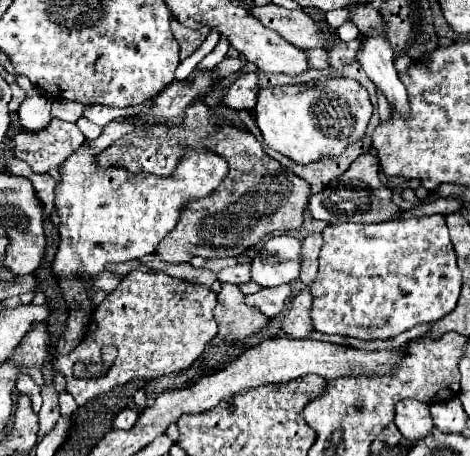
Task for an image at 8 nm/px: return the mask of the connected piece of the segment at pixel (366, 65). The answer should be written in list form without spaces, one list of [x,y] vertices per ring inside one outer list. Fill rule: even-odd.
[[[364,37],[358,63],[370,77],[370,81],[386,95],[392,111],[410,115],[410,103],[406,87],[394,69],[394,53],[386,37]]]

